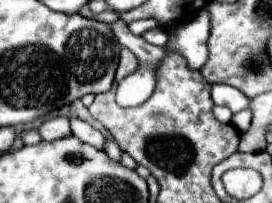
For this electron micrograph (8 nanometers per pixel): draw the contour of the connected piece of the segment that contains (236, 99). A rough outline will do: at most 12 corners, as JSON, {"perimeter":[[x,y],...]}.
{"perimeter":[[223,83],[211,85],[215,105],[233,113],[247,109],[249,99]]}

